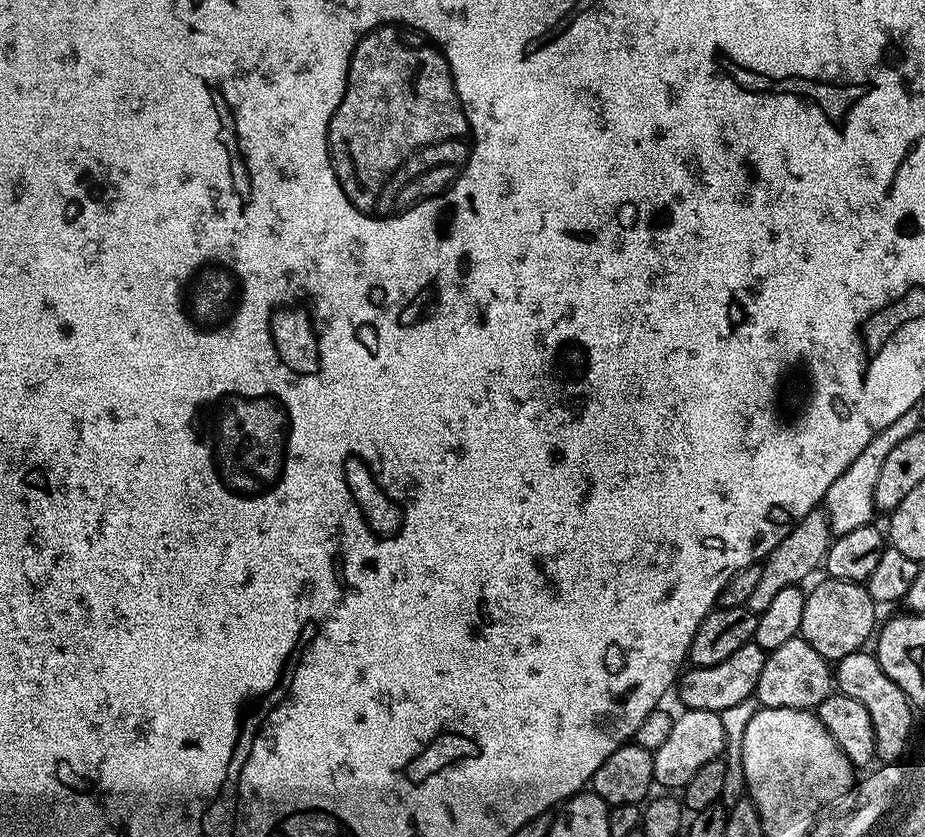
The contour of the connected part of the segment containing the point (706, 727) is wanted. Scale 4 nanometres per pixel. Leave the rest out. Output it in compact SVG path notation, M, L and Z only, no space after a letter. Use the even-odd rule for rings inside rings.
M710 710L681 711L681 716L668 728L664 741L652 752L652 779L664 790L680 790L706 766L706 762L719 760L725 755L724 731L719 712ZM676 788L676 789L672 789Z

